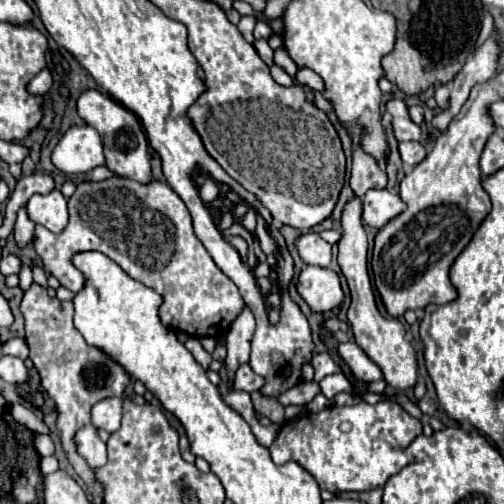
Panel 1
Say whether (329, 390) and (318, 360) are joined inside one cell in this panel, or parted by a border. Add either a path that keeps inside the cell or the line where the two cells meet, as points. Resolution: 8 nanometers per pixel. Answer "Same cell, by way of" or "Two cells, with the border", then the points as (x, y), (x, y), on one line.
Two cells, with the border (319, 384), (320, 381), (324, 379), (324, 377), (327, 377), (328, 375), (333, 375), (334, 373), (339, 373), (343, 370)

